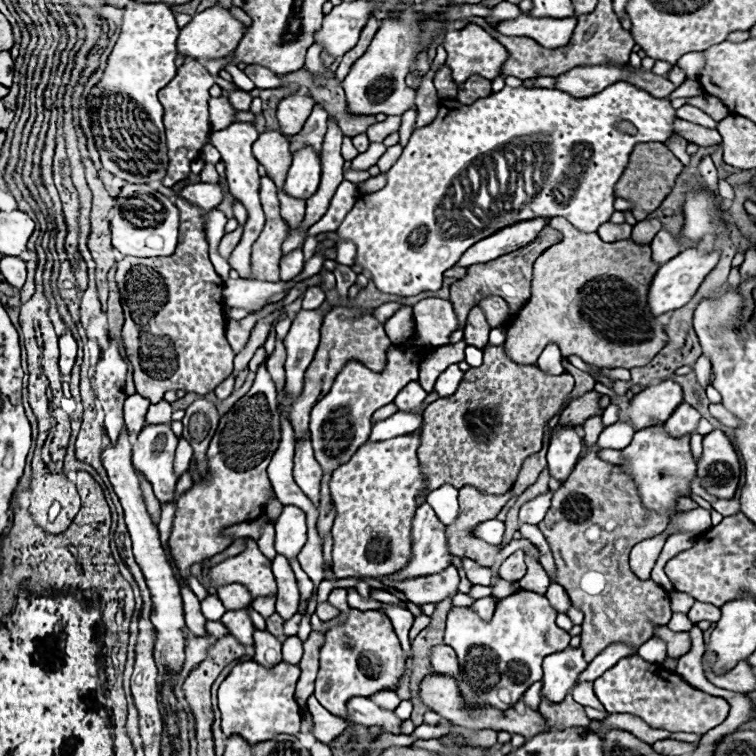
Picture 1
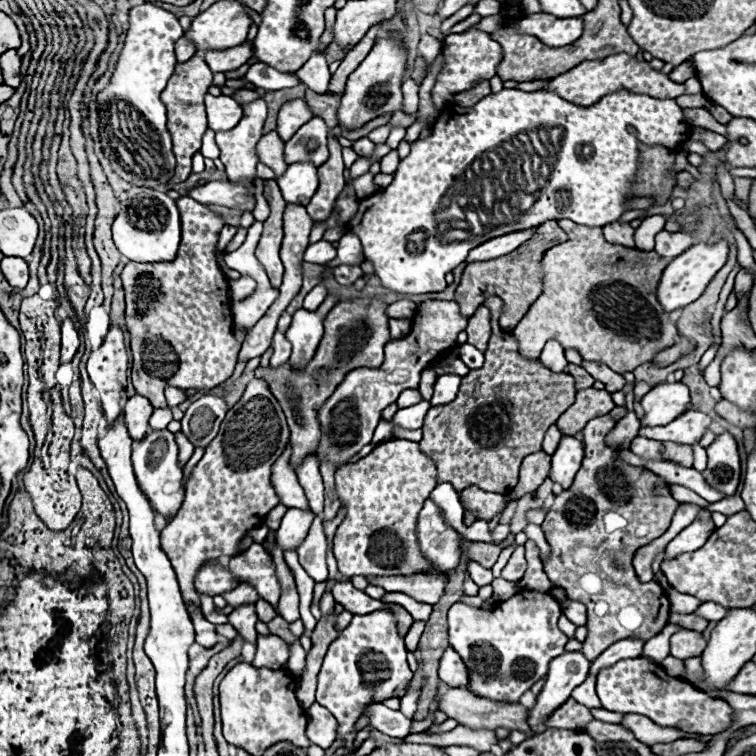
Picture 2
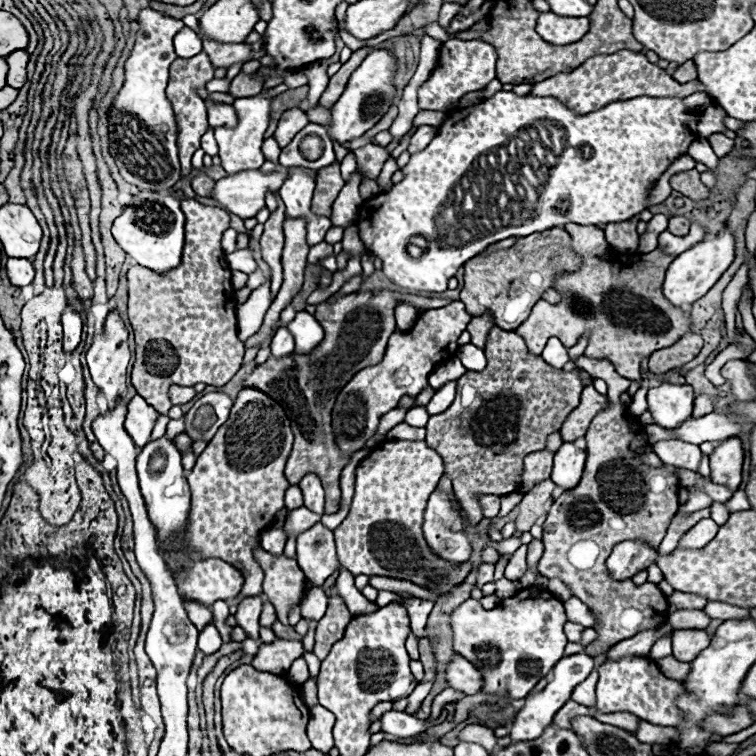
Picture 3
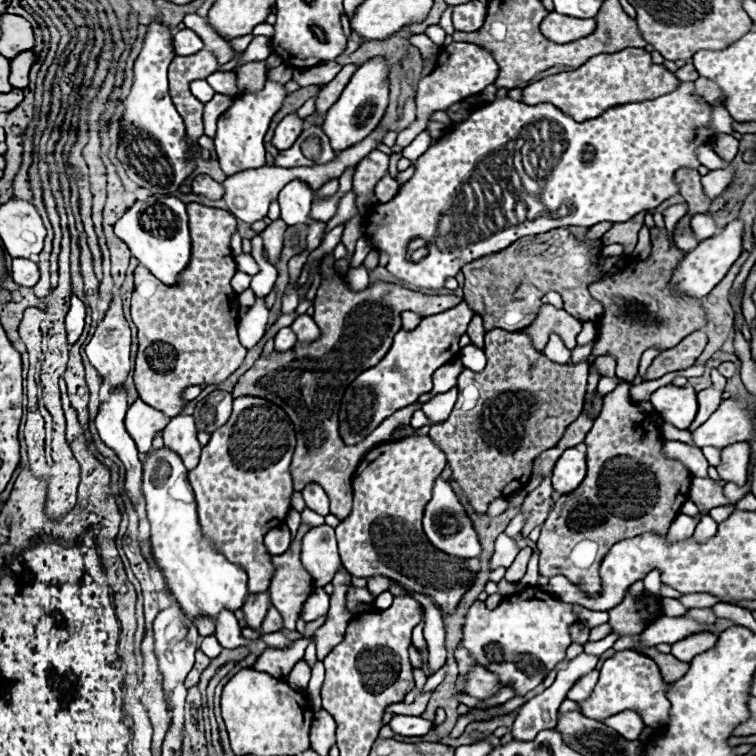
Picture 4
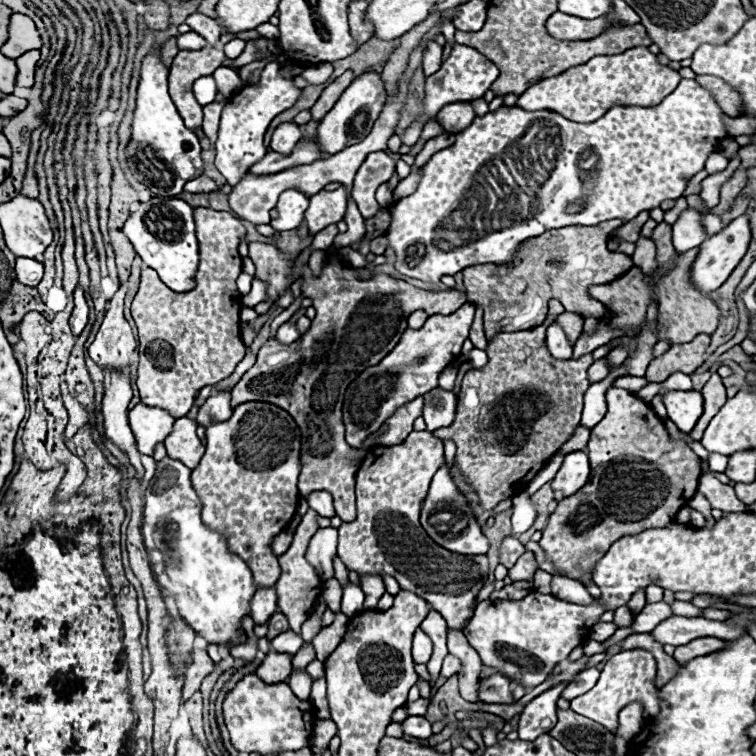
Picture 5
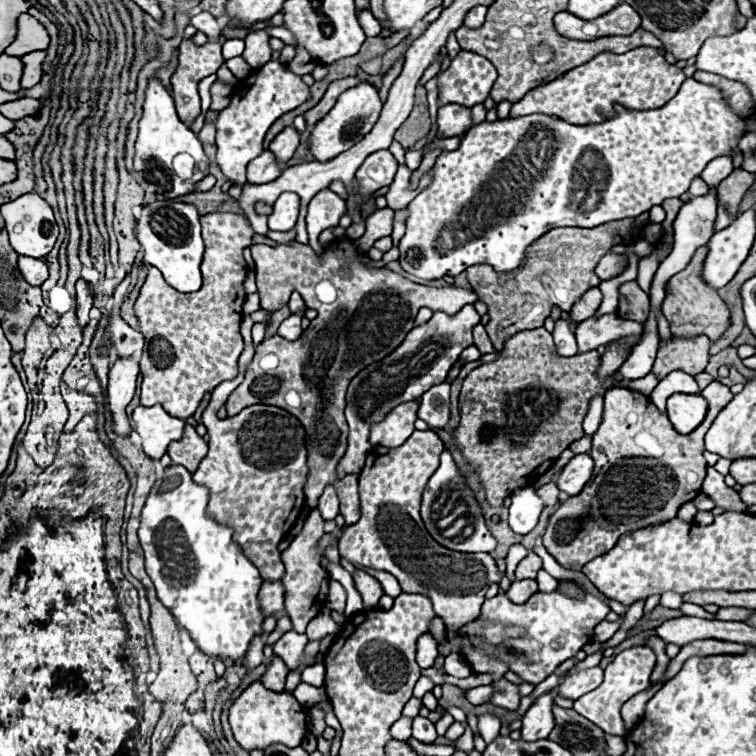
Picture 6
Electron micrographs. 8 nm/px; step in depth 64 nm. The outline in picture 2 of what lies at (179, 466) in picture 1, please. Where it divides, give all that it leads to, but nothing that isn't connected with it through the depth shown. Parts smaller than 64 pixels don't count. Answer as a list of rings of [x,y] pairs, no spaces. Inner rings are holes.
[[[182,432],[176,434],[176,442],[178,442],[178,450],[180,450],[180,466],[184,466],[190,460],[190,456],[194,452],[194,446]]]

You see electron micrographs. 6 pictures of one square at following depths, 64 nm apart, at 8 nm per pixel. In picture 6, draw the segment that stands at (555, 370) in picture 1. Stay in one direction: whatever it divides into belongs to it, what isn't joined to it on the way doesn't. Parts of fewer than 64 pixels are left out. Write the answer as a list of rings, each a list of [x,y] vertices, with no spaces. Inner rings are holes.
[[[566,320],[556,322],[556,328],[554,328],[552,336],[554,336],[554,344],[556,344],[556,350],[558,350],[560,356],[570,358],[570,356],[578,354],[578,344],[576,344],[574,330],[570,330]]]

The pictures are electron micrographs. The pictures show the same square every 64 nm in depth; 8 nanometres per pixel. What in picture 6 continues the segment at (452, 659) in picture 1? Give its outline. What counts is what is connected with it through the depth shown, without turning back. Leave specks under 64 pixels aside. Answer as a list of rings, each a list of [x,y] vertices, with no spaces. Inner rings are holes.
[[[498,680],[498,682],[492,682],[492,686],[496,686],[496,694],[492,698],[492,704],[494,706],[502,706],[506,710],[518,710],[520,706],[520,692],[518,692],[518,684],[512,684],[508,680]]]

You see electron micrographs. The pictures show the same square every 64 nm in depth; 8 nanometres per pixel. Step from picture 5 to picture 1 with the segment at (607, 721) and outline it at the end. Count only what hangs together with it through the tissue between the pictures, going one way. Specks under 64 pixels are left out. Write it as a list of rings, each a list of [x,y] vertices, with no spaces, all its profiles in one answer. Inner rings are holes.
[[[640,656],[624,658],[606,670],[594,680],[594,692],[610,714],[634,714],[646,720],[650,726],[670,732],[706,734],[722,724],[730,710],[724,698],[692,688],[674,672],[666,672],[660,664],[646,662]]]

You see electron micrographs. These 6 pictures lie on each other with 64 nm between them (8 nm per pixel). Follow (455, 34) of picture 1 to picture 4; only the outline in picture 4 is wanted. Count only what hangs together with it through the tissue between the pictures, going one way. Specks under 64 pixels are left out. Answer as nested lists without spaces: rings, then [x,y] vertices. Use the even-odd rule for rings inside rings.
[[[452,42],[452,44],[444,46],[440,50],[436,68],[428,76],[424,76],[420,80],[420,84],[418,84],[418,94],[416,94],[416,112],[418,112],[418,118],[408,126],[408,136],[402,134],[402,140],[394,146],[394,150],[408,146],[426,128],[428,116],[432,112],[446,110],[448,106],[452,106],[456,102],[462,102],[468,96],[480,94],[494,80],[496,80],[496,62],[490,56],[490,52],[486,52],[484,48],[480,48],[476,44],[468,44],[468,42]]]

